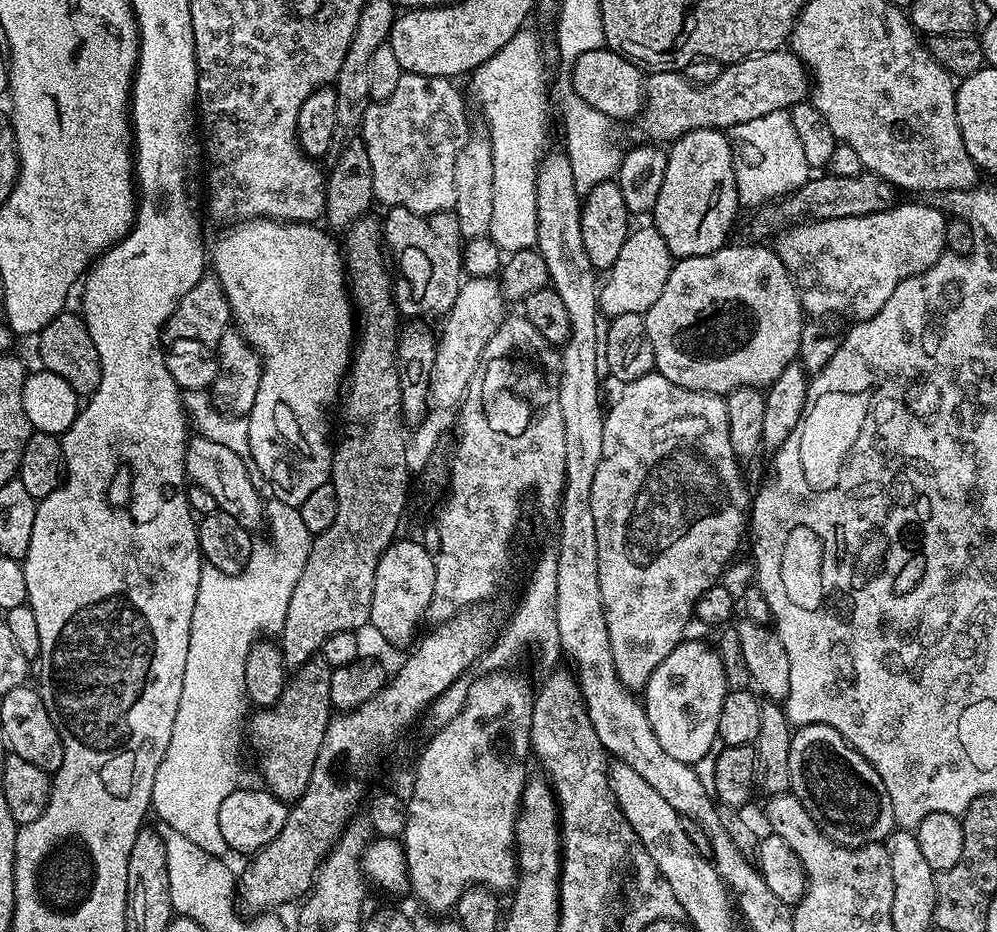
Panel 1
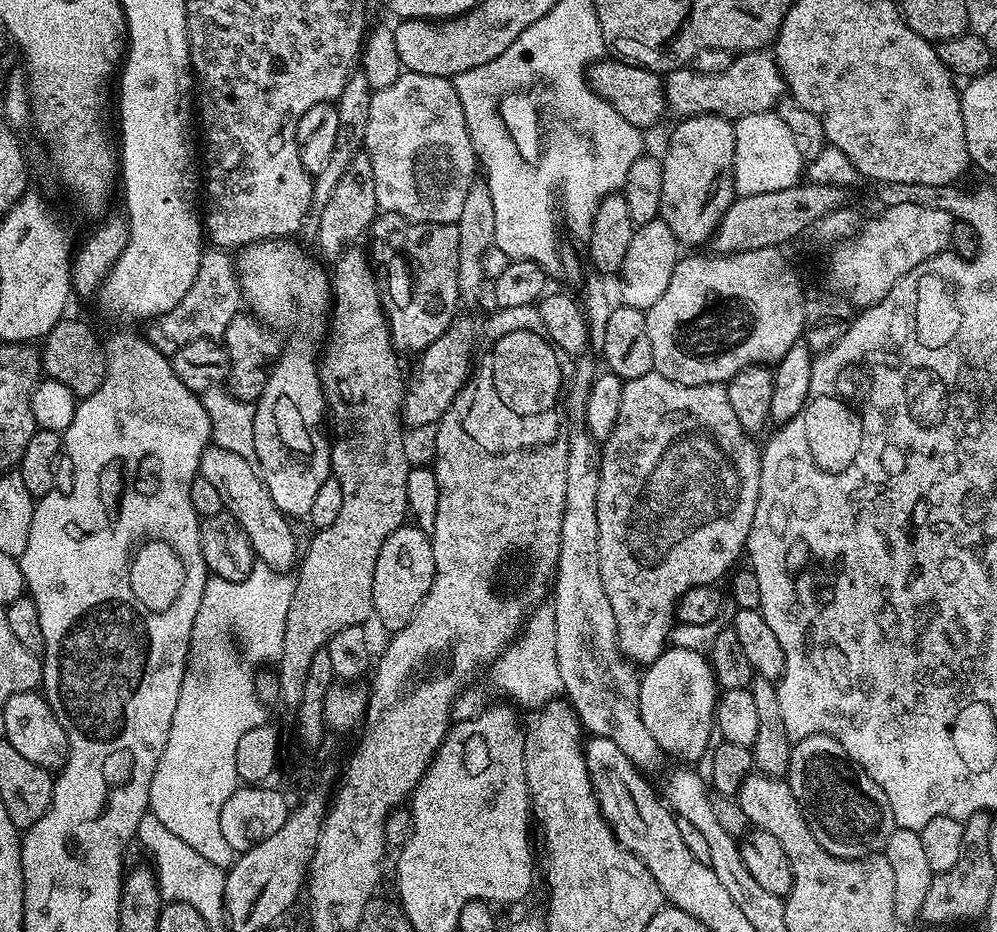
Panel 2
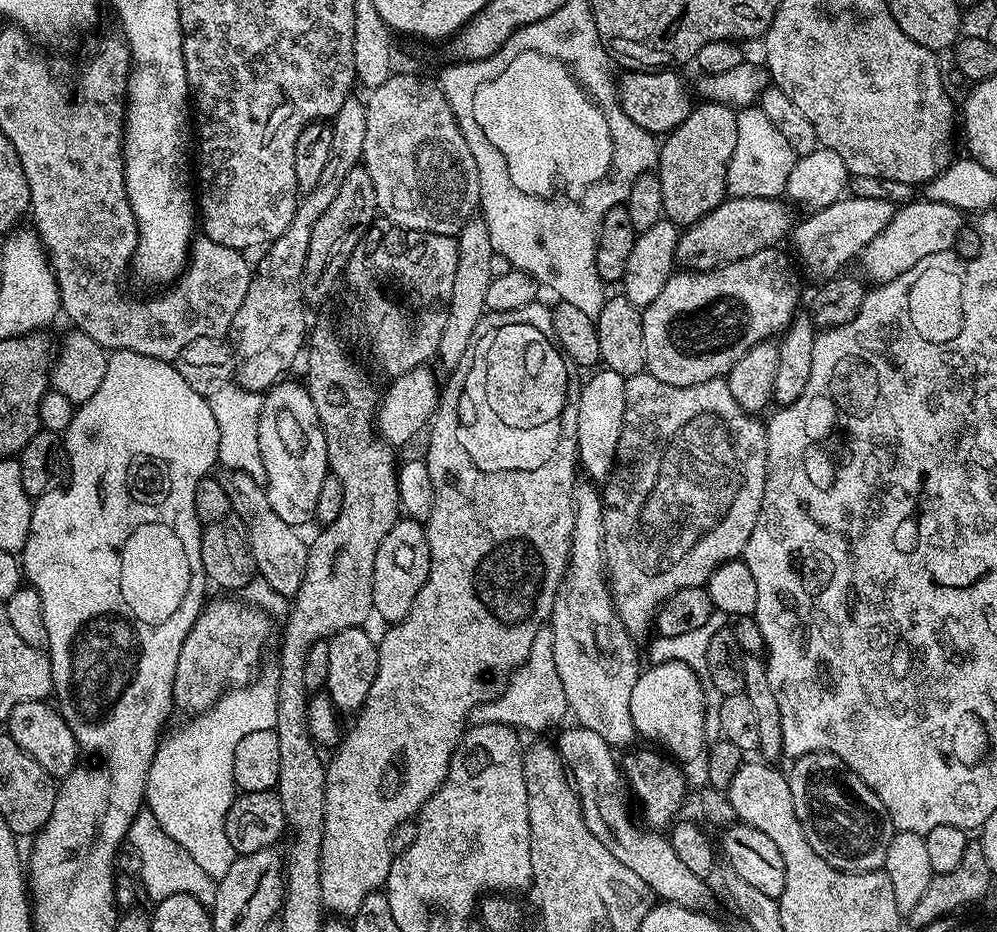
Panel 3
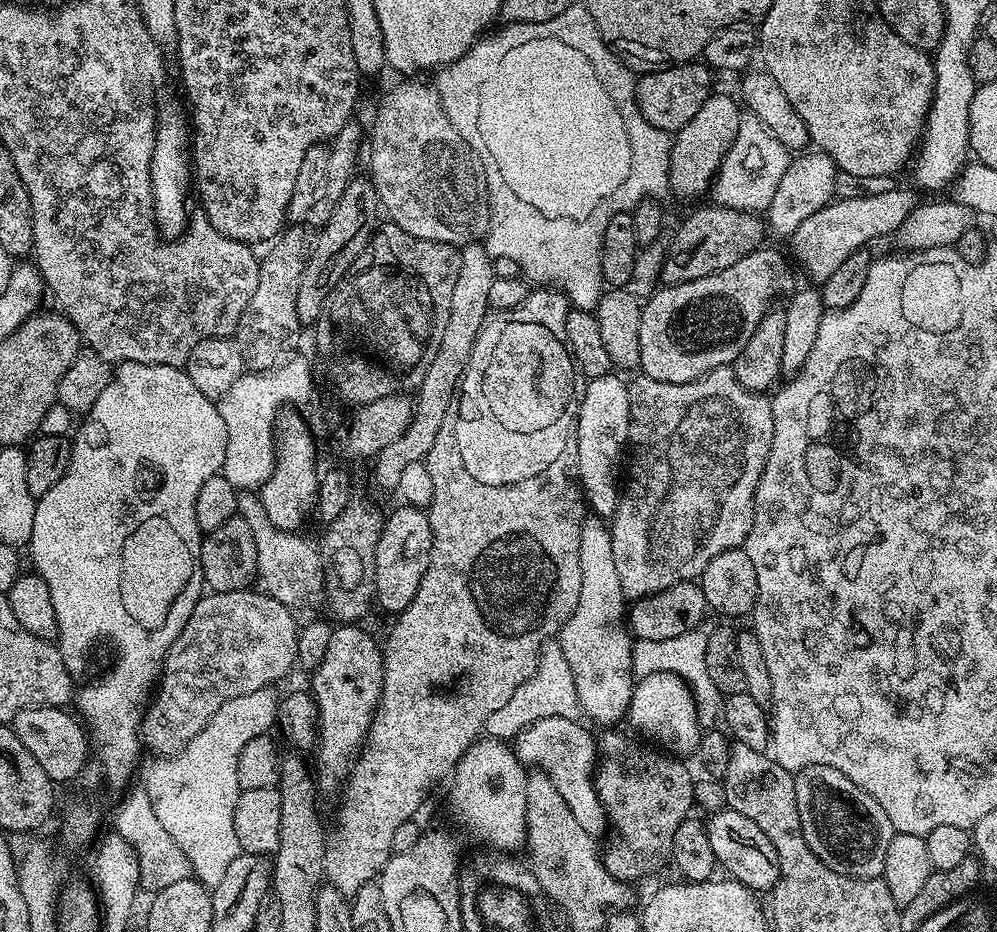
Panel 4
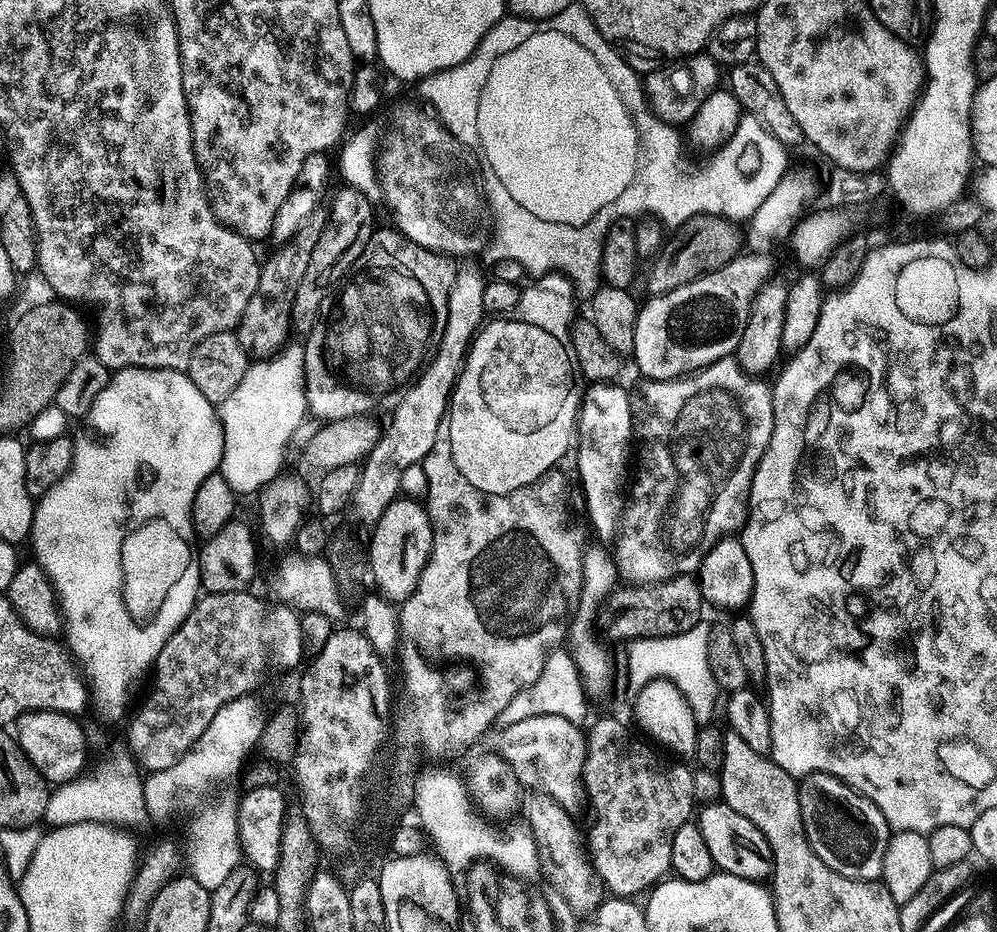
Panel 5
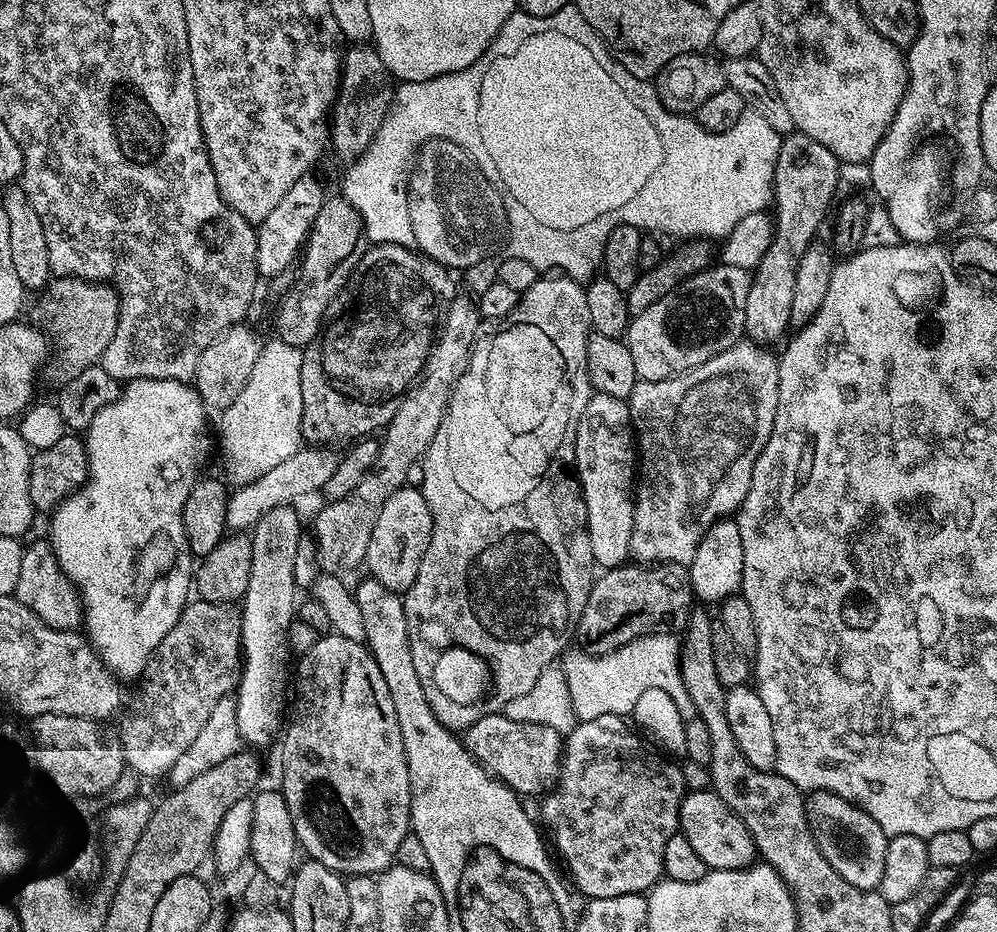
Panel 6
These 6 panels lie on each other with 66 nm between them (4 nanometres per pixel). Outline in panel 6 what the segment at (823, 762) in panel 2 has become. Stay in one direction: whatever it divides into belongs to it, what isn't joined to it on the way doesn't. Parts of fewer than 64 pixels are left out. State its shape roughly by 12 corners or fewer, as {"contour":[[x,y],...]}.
{"contour":[[807,793],[818,850],[850,882],[879,889],[889,836],[856,804]]}

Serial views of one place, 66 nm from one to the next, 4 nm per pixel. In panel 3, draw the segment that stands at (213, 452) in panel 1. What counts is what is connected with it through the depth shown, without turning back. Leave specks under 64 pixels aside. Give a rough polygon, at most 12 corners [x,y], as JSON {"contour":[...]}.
{"contour":[[223,477],[231,515],[250,534],[259,579],[295,597],[306,540],[282,522],[261,481]]}

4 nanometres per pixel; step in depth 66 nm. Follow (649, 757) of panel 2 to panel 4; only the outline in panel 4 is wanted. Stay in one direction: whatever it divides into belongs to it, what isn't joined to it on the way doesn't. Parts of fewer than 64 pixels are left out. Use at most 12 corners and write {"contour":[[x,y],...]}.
{"contour":[[580,527],[578,606],[558,641],[579,711],[616,726],[632,701],[634,640],[612,533]]}

